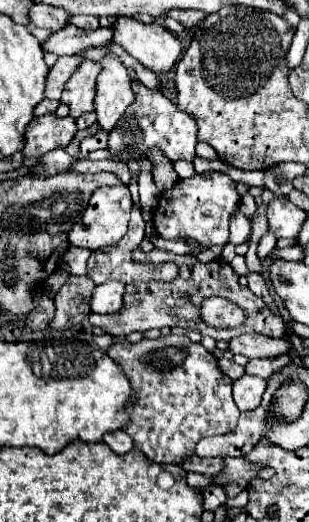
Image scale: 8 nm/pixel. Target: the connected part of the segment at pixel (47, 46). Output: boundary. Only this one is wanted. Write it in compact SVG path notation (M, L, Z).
M67 26L61 32L51 34L41 46L43 52L53 52L57 56L65 54L81 54L89 46L105 46L111 42L111 28L97 28L97 30L81 30L75 26Z

